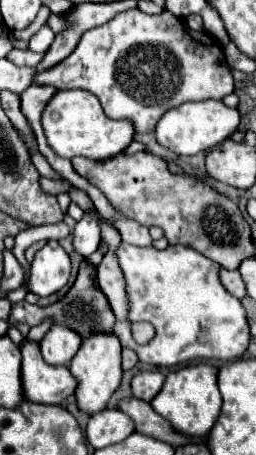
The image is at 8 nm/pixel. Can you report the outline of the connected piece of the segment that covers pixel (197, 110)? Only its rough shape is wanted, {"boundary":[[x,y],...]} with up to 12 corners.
{"boundary":[[221,100],[185,102],[155,138],[179,156],[221,144],[239,112]]}

